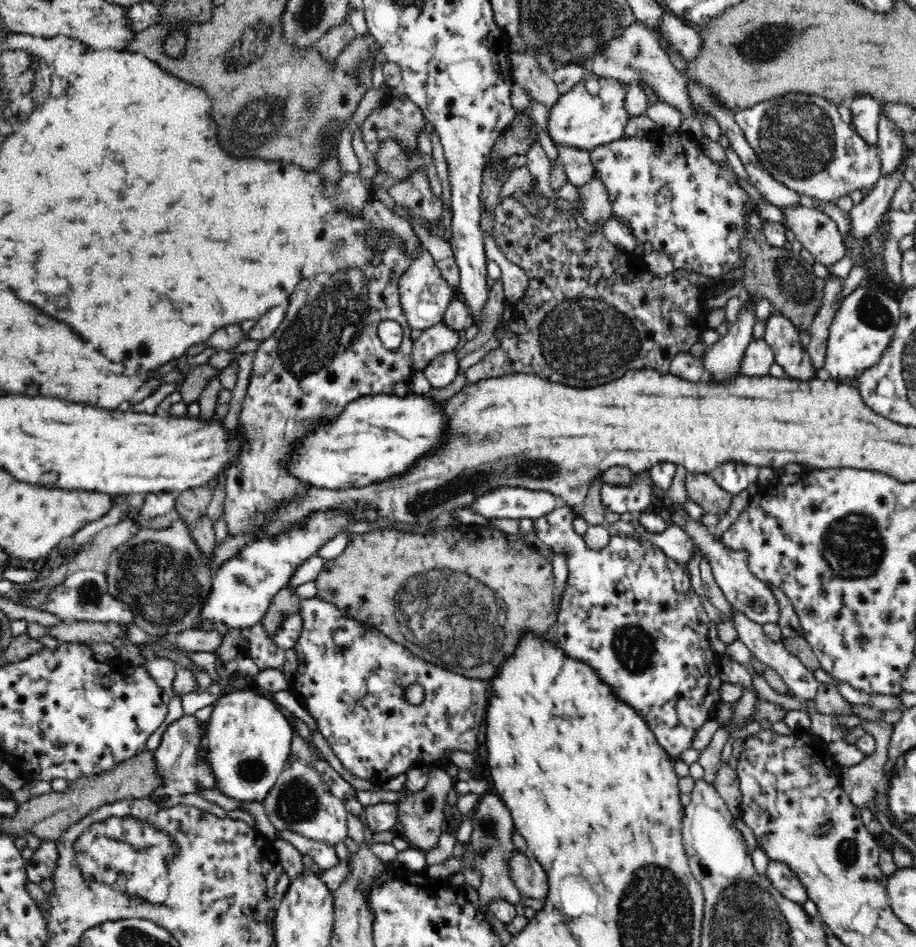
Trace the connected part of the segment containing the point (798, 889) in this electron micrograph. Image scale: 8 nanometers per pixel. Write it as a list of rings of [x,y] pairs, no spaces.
[[[770,862],[768,870],[766,870],[766,878],[772,884],[772,888],[778,890],[784,898],[788,898],[796,904],[808,902],[804,886],[798,882],[798,878],[792,874],[792,870],[788,866],[784,866],[780,862]]]

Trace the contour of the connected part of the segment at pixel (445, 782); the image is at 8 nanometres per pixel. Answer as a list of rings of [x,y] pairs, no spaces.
[[[432,766],[430,768],[430,776],[428,776],[428,784],[424,790],[408,796],[402,804],[398,804],[398,812],[400,812],[400,822],[404,826],[404,838],[410,842],[412,848],[418,848],[422,852],[434,848],[440,844],[442,834],[446,832],[446,820],[444,820],[444,808],[446,808],[446,800],[448,794],[454,790],[456,782],[450,780],[450,776],[444,772],[442,766]]]

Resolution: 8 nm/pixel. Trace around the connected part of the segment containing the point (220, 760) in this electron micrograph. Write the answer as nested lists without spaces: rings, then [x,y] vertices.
[[[232,690],[220,696],[220,700],[212,708],[214,712],[208,722],[208,758],[218,778],[218,790],[230,800],[264,802],[270,790],[276,786],[278,776],[290,764],[292,738],[296,730],[292,728],[288,714],[268,694],[258,692],[258,690],[246,690],[246,692]]]

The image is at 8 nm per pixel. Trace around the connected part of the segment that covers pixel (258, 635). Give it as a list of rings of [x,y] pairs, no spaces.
[[[256,622],[250,628],[242,628],[240,634],[246,642],[246,648],[240,650],[240,654],[250,656],[260,670],[268,670],[268,668],[282,670],[282,666],[286,664],[286,650],[278,648],[278,644],[268,634],[262,622]]]

